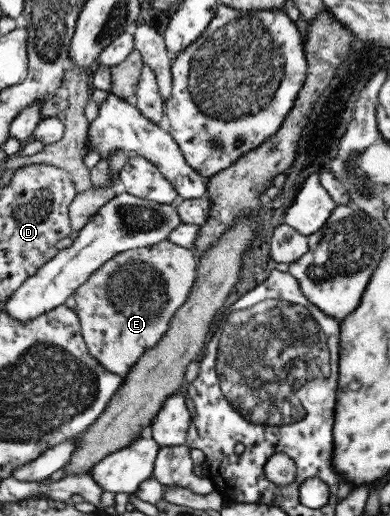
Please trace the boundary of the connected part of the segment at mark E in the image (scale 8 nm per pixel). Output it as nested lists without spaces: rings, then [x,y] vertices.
[[[167,240],[151,246],[126,250],[105,261],[97,271],[93,271],[85,282],[79,284],[71,295],[70,306],[76,313],[81,336],[89,355],[103,369],[124,378],[133,364],[151,349],[167,332],[170,319],[187,299],[197,273],[195,251]]]

